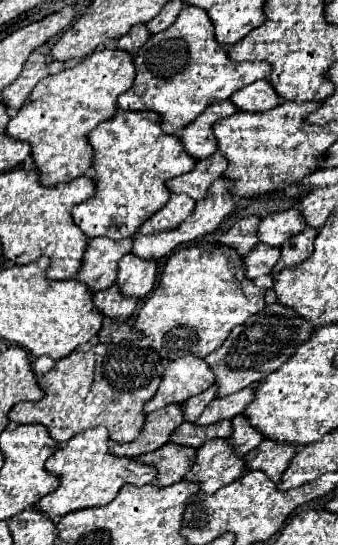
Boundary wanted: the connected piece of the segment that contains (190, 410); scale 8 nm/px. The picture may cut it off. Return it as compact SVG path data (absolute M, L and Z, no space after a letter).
M209 387L207 391L199 393L197 397L187 399L183 403L183 417L185 417L185 421L189 421L189 423L197 421L197 417L203 413L203 409L207 407L207 403L215 399L215 393L217 393L217 387Z

